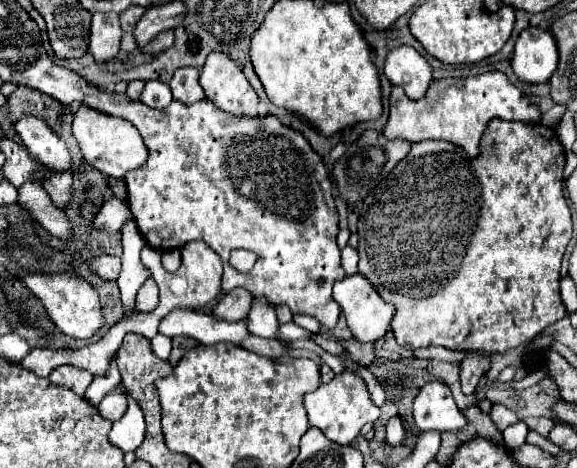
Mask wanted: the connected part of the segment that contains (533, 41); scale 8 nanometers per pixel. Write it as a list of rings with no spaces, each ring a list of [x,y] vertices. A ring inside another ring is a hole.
[[[540,27],[524,29],[514,47],[514,73],[528,83],[546,83],[556,67],[558,47],[554,35]]]

